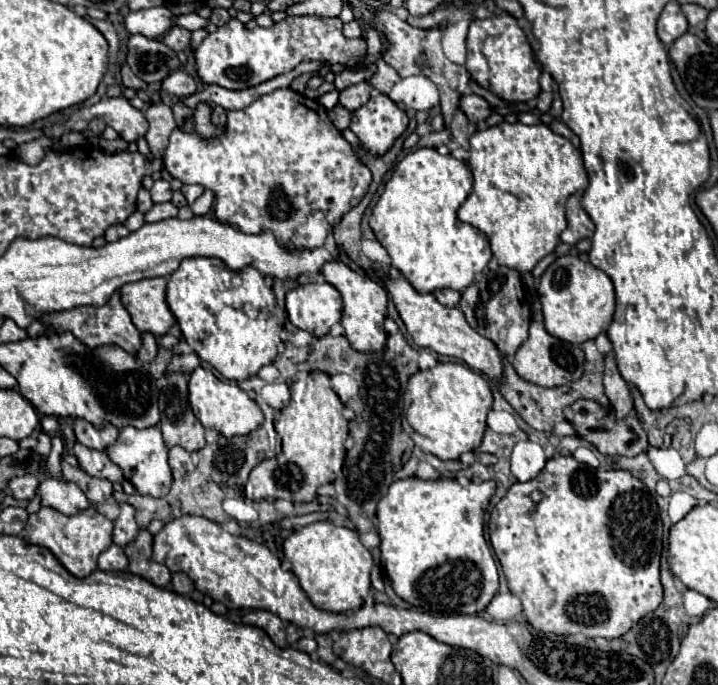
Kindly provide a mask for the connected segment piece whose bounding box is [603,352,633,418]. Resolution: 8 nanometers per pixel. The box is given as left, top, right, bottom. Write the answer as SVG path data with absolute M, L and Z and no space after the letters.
M609 352L605 356L605 370L603 370L603 384L605 384L605 394L617 414L617 418L625 418L633 410L633 400L629 396L627 382L617 370L615 364L615 354Z

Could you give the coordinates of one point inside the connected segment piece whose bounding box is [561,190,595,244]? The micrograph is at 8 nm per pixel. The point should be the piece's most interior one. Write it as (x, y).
(579, 225)

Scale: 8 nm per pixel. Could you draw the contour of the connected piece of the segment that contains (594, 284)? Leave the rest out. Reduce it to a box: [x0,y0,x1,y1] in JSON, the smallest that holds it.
[539,256,615,346]

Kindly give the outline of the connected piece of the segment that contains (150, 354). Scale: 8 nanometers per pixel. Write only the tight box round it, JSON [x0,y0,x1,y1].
[139,334,157,362]

